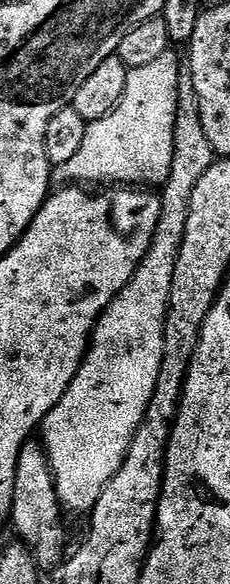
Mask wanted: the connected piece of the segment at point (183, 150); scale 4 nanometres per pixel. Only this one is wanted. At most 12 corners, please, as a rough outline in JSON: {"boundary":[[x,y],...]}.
{"boundary":[[180,72],[154,240],[100,313],[42,445],[65,511],[122,468],[162,368],[194,184],[213,161]]}

